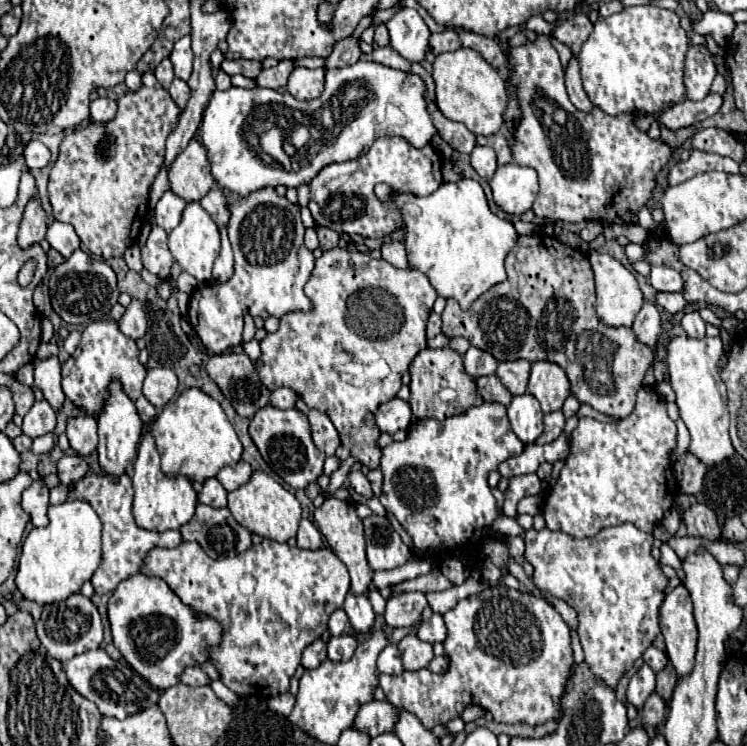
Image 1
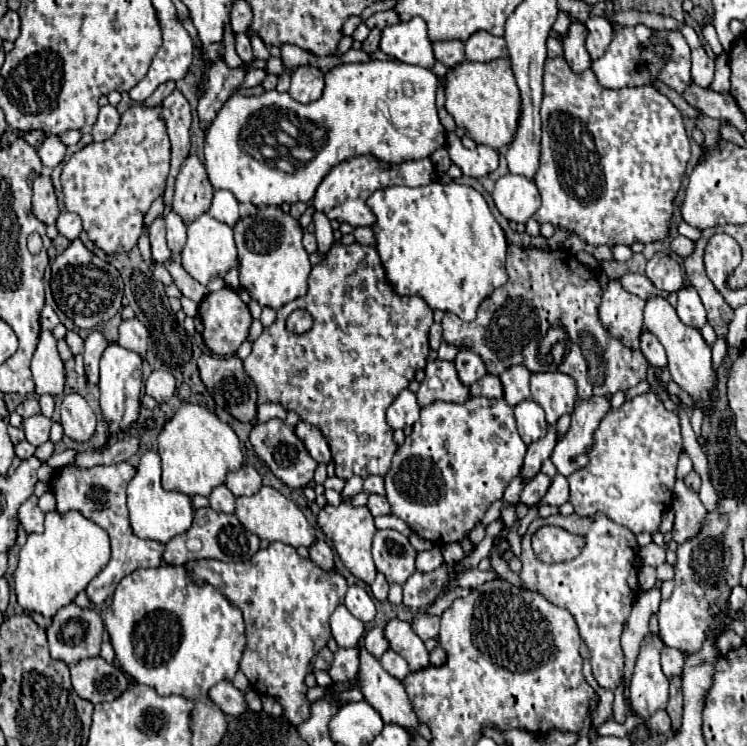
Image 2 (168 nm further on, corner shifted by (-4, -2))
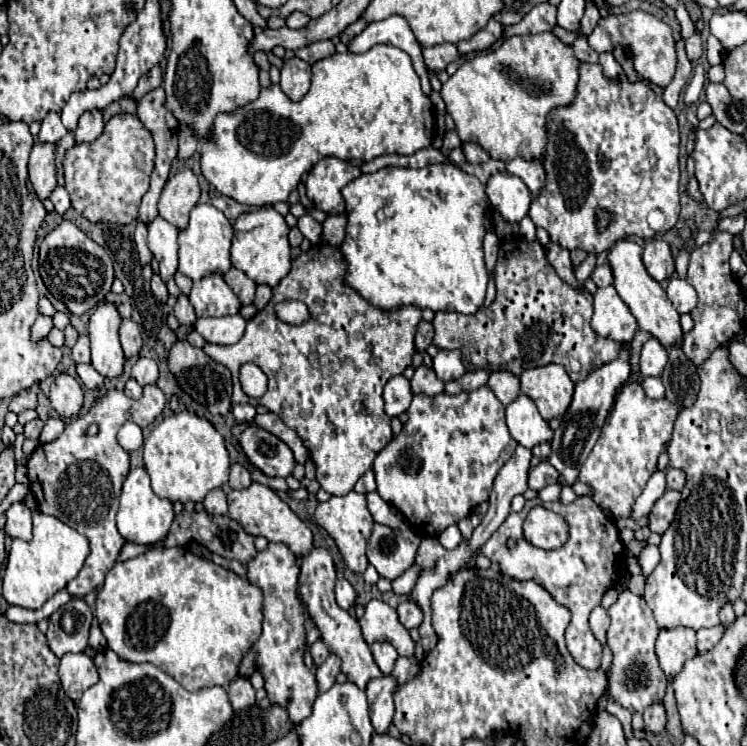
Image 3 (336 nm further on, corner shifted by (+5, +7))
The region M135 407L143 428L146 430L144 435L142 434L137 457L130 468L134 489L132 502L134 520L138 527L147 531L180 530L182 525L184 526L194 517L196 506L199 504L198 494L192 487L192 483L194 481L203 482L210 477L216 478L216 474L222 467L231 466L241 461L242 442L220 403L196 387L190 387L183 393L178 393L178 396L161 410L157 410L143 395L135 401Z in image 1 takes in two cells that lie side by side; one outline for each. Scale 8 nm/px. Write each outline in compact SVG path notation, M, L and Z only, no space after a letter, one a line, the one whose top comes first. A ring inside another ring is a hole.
M190 387L159 410L151 426L165 475L186 475L192 482L203 482L222 469L241 461L242 442L220 403L202 389Z
M143 395L135 401L135 407L138 416L142 421L144 435L138 447L138 454L130 468L132 478L134 499L132 502L132 513L136 525L153 532L164 532L169 530L180 530L182 525L188 523L196 512L196 506L199 504L198 494L192 487L192 480L186 475L176 474L174 476L165 475L161 469L161 458L156 448L154 435L152 435L151 426L159 410L146 399Z

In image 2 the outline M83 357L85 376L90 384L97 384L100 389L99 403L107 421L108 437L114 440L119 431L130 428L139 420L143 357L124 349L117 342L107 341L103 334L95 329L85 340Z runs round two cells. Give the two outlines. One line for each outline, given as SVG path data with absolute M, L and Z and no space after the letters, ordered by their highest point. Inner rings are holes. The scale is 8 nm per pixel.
M93 330L87 336L84 345L84 370L87 381L90 384L99 383L99 362L104 354L104 349L109 345L103 334L97 330Z
M109 342L104 349L104 354L99 362L99 403L102 414L107 421L108 437L114 440L119 431L130 428L136 420L139 420L141 398L140 386L142 383L142 360L138 353L124 349L117 342Z

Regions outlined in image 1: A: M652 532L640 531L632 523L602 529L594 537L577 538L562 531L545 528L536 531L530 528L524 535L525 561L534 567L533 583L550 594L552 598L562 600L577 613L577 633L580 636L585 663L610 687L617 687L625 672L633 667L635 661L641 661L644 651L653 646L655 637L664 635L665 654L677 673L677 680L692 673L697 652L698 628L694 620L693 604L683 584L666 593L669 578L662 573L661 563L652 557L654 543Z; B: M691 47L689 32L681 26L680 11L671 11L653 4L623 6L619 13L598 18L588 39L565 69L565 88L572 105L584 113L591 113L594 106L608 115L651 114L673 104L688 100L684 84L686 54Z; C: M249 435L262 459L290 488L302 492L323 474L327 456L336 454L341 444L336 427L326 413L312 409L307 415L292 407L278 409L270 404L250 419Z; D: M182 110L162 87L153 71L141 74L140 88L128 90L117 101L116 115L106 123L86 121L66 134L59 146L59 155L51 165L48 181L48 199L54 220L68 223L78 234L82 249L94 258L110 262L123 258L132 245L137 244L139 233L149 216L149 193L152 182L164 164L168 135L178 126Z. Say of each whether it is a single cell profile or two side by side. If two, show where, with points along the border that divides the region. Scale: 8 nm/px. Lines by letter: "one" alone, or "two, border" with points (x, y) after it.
A: two, border (667, 593), (659, 607), (661, 633)
B: two, border (575, 55), (578, 62), (581, 85), (589, 100), (595, 105)
C: two, border (307, 415), (311, 427), (311, 439), (327, 455)
D: one

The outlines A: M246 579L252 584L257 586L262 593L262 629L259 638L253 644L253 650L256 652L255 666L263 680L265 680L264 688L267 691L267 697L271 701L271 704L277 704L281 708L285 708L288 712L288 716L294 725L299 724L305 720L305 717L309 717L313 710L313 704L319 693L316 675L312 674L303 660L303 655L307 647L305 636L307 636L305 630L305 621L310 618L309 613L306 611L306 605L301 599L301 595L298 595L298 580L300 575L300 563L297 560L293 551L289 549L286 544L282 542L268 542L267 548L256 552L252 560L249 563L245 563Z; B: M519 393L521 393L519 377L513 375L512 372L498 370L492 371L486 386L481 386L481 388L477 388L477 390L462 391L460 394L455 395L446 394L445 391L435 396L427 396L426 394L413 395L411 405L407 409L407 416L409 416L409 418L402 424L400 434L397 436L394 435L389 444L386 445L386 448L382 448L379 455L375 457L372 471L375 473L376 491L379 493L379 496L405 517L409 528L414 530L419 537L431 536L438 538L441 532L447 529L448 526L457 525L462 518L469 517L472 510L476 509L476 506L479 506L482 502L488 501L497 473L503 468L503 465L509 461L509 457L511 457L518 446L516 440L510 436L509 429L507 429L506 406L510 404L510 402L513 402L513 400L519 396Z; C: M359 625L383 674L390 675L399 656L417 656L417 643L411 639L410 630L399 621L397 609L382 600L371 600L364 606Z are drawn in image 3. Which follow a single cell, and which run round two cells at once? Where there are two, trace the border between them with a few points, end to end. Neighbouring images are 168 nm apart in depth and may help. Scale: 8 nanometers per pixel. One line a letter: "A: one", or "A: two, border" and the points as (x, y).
A: one
B: two, border (486, 384), (495, 396), (505, 407)
C: two, border (370, 645), (375, 641), (388, 641), (399, 655)

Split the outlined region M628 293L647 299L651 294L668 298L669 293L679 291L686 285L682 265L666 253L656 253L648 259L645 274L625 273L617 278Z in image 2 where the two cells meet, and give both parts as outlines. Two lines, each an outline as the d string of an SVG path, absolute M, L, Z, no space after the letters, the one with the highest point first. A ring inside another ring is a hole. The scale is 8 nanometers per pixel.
M656 253L648 259L645 276L661 291L672 293L686 285L685 272L682 265L666 253Z
M625 273L621 277L617 278L617 281L620 282L622 288L624 288L628 293L641 297L642 299L647 299L651 294L658 294L668 298L668 292L661 291L652 284L652 281L641 273Z

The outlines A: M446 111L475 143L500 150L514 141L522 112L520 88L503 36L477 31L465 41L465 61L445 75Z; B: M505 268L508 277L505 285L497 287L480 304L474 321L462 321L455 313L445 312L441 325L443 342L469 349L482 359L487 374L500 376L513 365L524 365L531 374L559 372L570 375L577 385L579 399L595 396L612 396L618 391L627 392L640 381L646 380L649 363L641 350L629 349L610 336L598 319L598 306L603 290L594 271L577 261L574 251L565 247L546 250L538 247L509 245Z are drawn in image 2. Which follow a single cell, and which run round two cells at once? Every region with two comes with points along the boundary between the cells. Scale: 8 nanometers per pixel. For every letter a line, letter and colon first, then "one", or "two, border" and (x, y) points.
A: two, border (508, 57), (494, 58), (485, 62), (465, 61)
B: one

